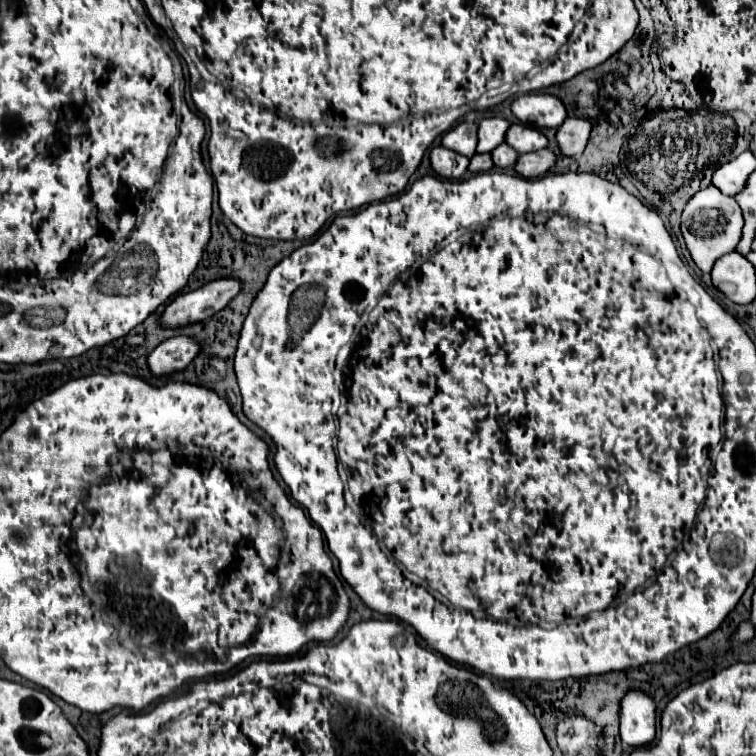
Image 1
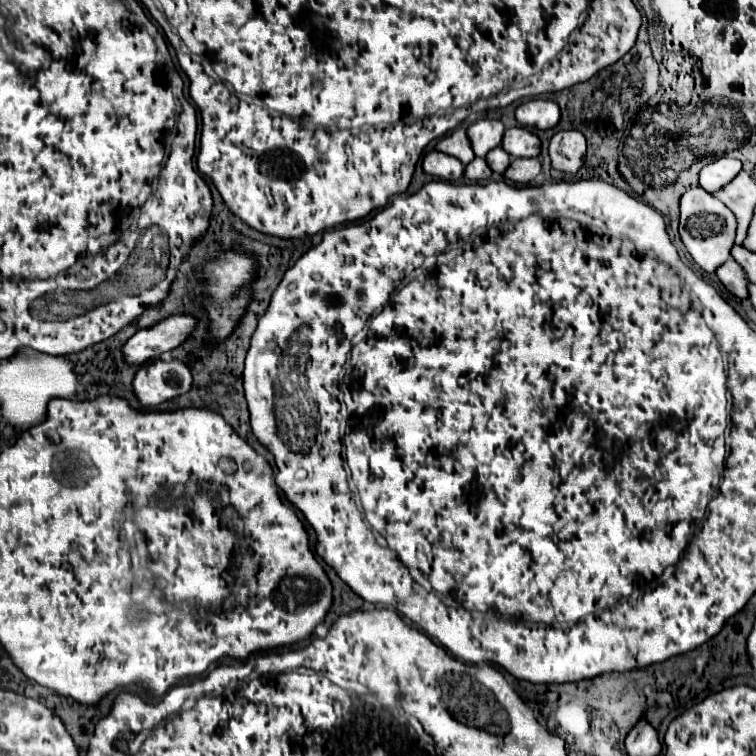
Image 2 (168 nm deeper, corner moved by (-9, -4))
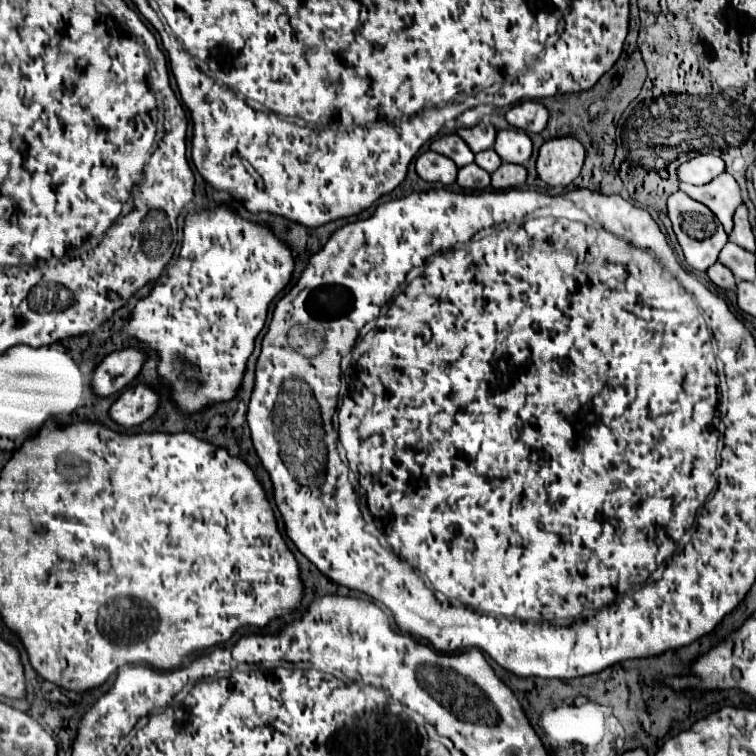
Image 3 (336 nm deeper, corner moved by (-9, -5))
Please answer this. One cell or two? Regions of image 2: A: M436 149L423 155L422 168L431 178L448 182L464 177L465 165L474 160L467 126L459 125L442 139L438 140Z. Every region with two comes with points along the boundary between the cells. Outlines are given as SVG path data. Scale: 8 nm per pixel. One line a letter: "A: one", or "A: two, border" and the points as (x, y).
A: two, border (435, 150), (438, 149), (443, 153), (456, 157), (464, 165)

